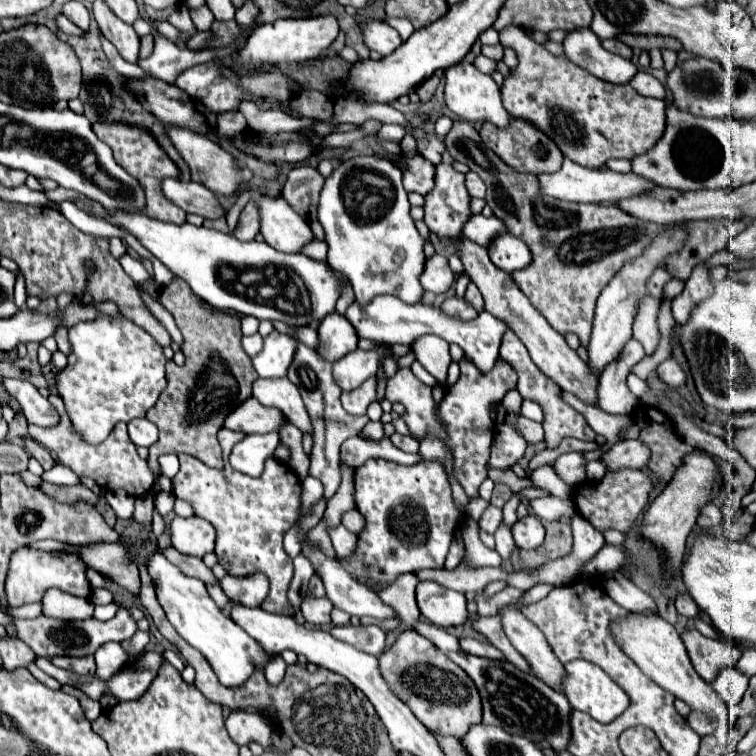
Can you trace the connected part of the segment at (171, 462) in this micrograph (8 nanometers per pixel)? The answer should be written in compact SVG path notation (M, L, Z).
M160 455L160 467L166 477L174 477L178 473L178 457L176 455Z

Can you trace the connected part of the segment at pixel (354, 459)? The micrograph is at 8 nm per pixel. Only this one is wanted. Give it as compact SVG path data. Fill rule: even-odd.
M356 435L356 437L348 437L342 443L340 461L348 463L350 467L360 467L362 463L366 463L368 459L374 459L374 457L396 461L402 465L414 465L420 461L418 455L408 455L408 453L396 449L388 437L382 437L380 441L372 441L372 439L364 439L364 437Z

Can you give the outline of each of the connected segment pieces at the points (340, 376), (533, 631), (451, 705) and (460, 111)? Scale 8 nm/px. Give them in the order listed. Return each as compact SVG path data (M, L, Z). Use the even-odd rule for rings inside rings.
M378 345L370 351L356 349L334 363L334 381L340 385L340 389L350 391L360 387L368 377L374 377L380 363L384 359L392 357L390 345Z
M502 607L500 613L510 643L520 655L524 655L532 673L542 679L548 687L562 691L564 665L556 661L556 655L552 653L552 647L548 645L544 633L540 633L534 623L530 623L520 611L512 607Z
M406 629L400 633L396 643L380 655L380 671L384 679L390 683L390 689L412 709L412 713L430 729L440 735L466 735L472 723L482 721L480 713L480 695L474 681L464 673L464 669L456 667L432 641L416 633L414 629Z
M456 63L452 67L446 69L444 73L446 77L446 85L444 85L444 99L446 99L446 105L452 113L456 113L458 117L474 123L474 121L488 121L496 127L508 127L510 123L510 115L508 111L504 109L502 105L502 99L500 99L500 89L498 85L494 83L494 79L490 75L484 75L480 73L472 63Z

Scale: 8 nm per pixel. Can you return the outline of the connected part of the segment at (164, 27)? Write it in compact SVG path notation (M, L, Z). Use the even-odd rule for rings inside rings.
M168 21L156 23L156 27L158 27L158 31L160 31L166 39L170 39L170 41L178 41L178 39L180 39L180 31L178 31L174 25L170 25Z

